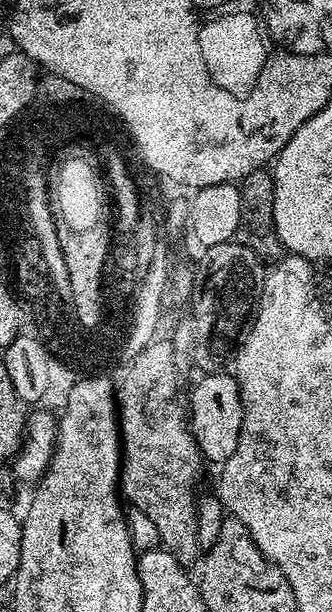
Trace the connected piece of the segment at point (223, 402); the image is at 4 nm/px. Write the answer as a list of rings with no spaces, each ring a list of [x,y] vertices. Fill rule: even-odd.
[[[229,372],[205,374],[193,386],[187,398],[187,421],[197,447],[201,449],[201,457],[206,463],[224,464],[231,452],[239,445],[239,432],[243,424],[241,393],[236,377]]]

